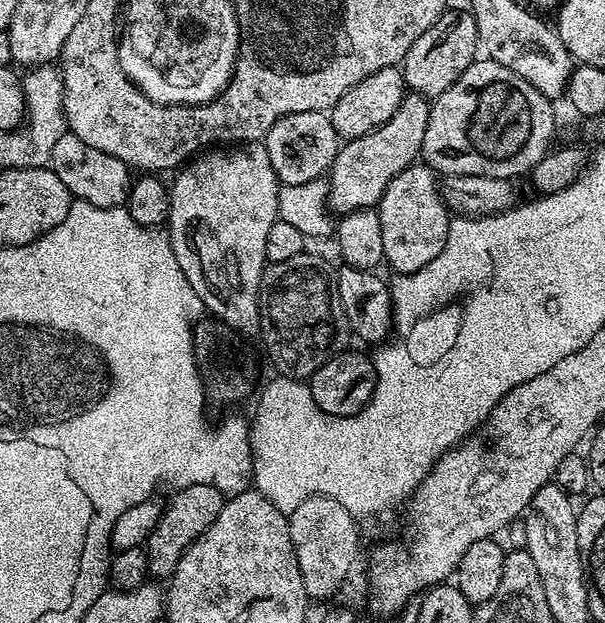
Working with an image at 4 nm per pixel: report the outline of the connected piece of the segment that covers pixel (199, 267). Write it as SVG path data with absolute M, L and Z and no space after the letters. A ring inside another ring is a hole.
M243 143L238 147L204 152L188 160L174 177L175 182L169 185L170 212L166 224L171 225L169 236L173 255L177 255L177 263L181 263L181 271L185 271L185 279L189 279L193 291L203 301L204 310L212 318L222 321L240 335L258 334L259 288L263 271L269 264L265 241L269 239L269 229L279 220L281 188L273 163L269 163L266 144Z

